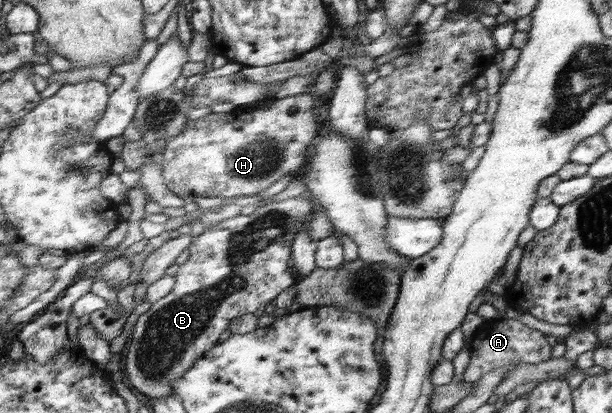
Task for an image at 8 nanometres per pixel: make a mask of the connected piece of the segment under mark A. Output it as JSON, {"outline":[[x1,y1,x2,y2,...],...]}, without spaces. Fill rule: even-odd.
{"outline":[[491,319,483,322,471,340,471,358,465,369,464,381,479,382,486,374,510,364,537,364,551,359,547,336,517,319]]}

